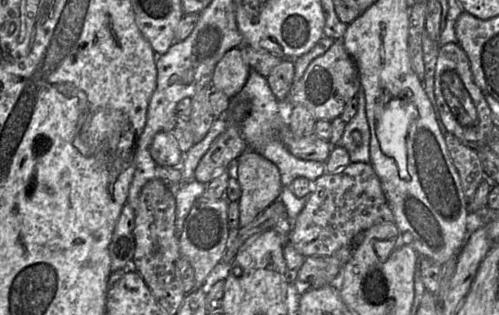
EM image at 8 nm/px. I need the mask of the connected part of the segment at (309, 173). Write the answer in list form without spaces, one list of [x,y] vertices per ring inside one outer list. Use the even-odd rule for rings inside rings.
[[[251,69],[241,91],[231,98],[230,107],[233,107],[241,101],[249,101],[250,104],[250,112],[241,122],[242,135],[250,149],[255,150],[278,167],[283,187],[291,186],[292,182],[298,177],[305,177],[309,181],[315,182],[326,172],[325,163],[299,159],[292,155],[277,139],[276,130],[280,124],[286,122],[286,115],[291,105],[286,102],[280,102],[276,98],[270,89],[266,77],[262,76],[256,70]]]

